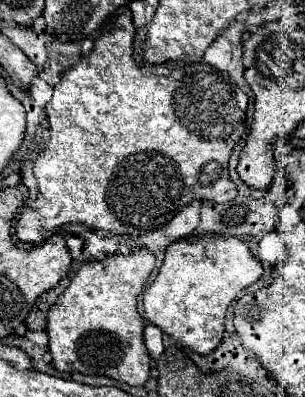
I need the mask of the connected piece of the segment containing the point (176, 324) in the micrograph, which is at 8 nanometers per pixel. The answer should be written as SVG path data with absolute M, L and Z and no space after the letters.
M209 235L175 241L165 251L159 275L143 293L145 319L179 345L199 355L209 355L223 339L223 319L229 303L261 275L261 261L255 259L247 243L237 237L225 239Z

